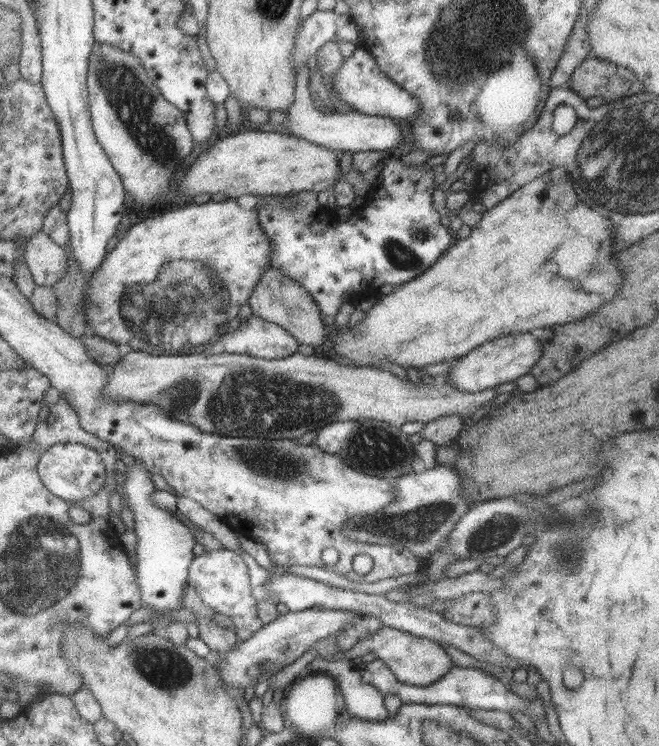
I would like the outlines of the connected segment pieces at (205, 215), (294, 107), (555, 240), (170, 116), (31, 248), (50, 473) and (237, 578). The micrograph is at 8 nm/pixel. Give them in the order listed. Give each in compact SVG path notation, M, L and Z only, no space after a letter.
M230 198L224 201L206 201L202 204L189 203L185 206L169 209L155 218L147 218L137 222L133 228L129 228L124 238L105 254L99 269L92 275L92 278L85 282L83 288L83 317L85 324L88 323L93 334L109 340L116 345L127 344L131 350L143 351L152 355L186 355L189 348L204 346L212 342L224 330L227 322L237 316L237 310L247 303L247 298L253 292L253 286L259 282L259 277L267 266L270 266L269 254L271 254L271 241L263 233L259 219L257 219L257 209L245 210Z
M301 66L296 73L293 102L289 104L289 108L285 108L284 112L287 116L284 122L279 125L279 130L282 126L287 126L289 130L287 136L317 143L325 149L339 153L348 150L352 153L391 150L401 142L402 135L405 137L405 134L401 132L400 125L392 118L371 116L353 110L339 113L324 111L322 113L315 108L307 94L309 69L306 66Z
M564 169L549 170L549 172L533 178L527 184L523 184L521 188L514 190L500 203L487 209L479 222L471 228L469 236L455 240L453 245L437 259L435 265L431 266L424 274L405 282L403 285L398 285L393 292L386 294L386 296L381 295L378 302L375 302L370 310L365 312L365 318L359 322L359 326L353 326L347 332L338 332L332 338L327 338L326 340L329 340L329 345L332 346L333 354L335 354L331 357L343 364L351 364L353 367L371 367L381 357L385 357L393 363L399 363L399 366L403 368L419 369L427 364L457 359L467 354L472 348L503 335L530 332L532 329L575 322L583 316L590 315L603 302L611 300L611 296L615 296L615 292L619 290L619 284L623 282L622 272L613 260L615 252L611 251L611 244L613 244L613 224L609 222L609 219L595 212L592 207L585 205L580 198L577 198L576 191L572 186L572 179Z
M93 44L85 78L87 104L96 142L101 145L114 171L119 175L128 199L133 200L143 210L161 206L169 196L169 186L175 178L175 172L179 168L183 171L188 168L185 158L193 150L194 142L186 128L182 112L161 96L159 89L132 55L114 48L111 44Z
M43 231L27 237L22 255L35 285L53 286L68 268L65 249L55 244Z
M55 443L45 447L36 464L41 486L68 503L78 503L92 496L104 484L104 465L93 448L81 443Z
M226 549L204 552L199 556L194 556L189 562L187 572L188 584L199 596L198 600L211 611L223 614L231 620L235 634L239 640L249 638L253 632L257 632L263 623L257 617L256 601L251 597L251 586L249 585L249 575L247 566L239 554Z

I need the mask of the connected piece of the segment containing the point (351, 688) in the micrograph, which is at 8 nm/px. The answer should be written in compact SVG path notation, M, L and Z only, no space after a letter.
M344 655L315 658L309 670L325 673L331 677L337 690L341 692L340 704L346 707L350 718L361 718L369 722L379 722L387 718L383 707L383 695L371 684L361 680L360 674L353 670L350 660Z

